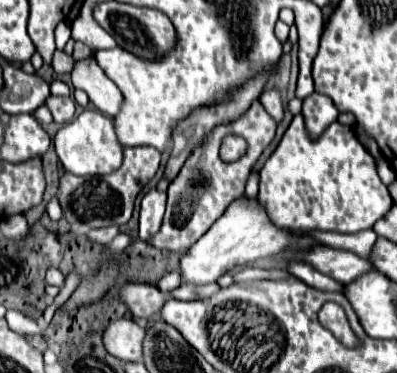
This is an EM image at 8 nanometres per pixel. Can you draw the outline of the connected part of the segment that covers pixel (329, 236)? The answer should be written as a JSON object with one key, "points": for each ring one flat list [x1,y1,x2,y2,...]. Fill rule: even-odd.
{"points":[[366,229,360,233,352,233,352,235,342,235,342,233,324,233,324,231,312,231,308,233,312,235,316,241,336,247,336,249,346,249,352,253,358,253,360,257,368,257,372,251,374,241,378,239,378,235,374,233,374,229]]}

